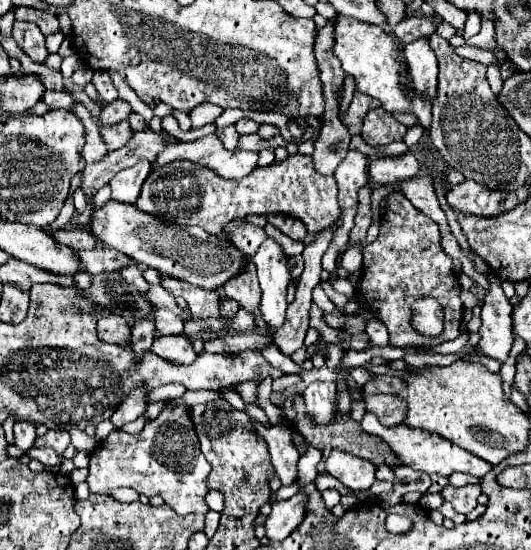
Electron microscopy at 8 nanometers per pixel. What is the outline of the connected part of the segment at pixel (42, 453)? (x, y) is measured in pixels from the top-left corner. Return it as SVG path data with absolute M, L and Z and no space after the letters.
M31 447L31 449L27 451L27 455L29 455L31 459L41 461L45 467L59 467L59 465L63 463L63 457L57 455L53 449L47 449L47 447L39 447L39 449Z

